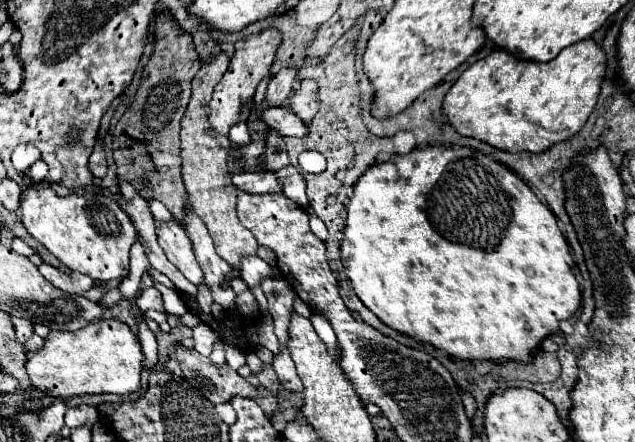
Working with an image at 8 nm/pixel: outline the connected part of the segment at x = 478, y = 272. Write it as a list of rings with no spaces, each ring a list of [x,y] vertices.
[[[426,146],[426,148],[416,148],[408,156],[402,158],[396,156],[396,160],[390,158],[386,162],[374,164],[354,184],[354,196],[346,206],[346,214],[348,216],[346,216],[344,238],[340,244],[340,258],[358,298],[390,328],[404,332],[416,338],[418,342],[428,342],[450,356],[456,356],[460,360],[494,360],[494,362],[526,360],[538,348],[542,338],[546,338],[552,330],[558,330],[560,320],[572,318],[580,308],[582,296],[578,290],[576,276],[570,268],[570,264],[574,264],[574,258],[564,234],[556,224],[552,210],[510,168],[506,168],[504,164],[492,160],[490,156],[478,150],[472,150],[468,146],[460,148]]]

